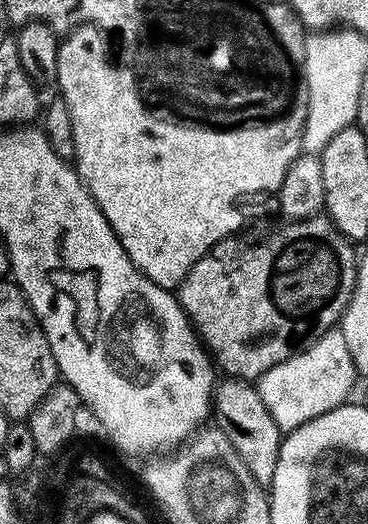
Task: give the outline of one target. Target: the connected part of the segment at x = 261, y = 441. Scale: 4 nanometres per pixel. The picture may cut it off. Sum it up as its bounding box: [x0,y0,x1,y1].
[213,379,281,486]

